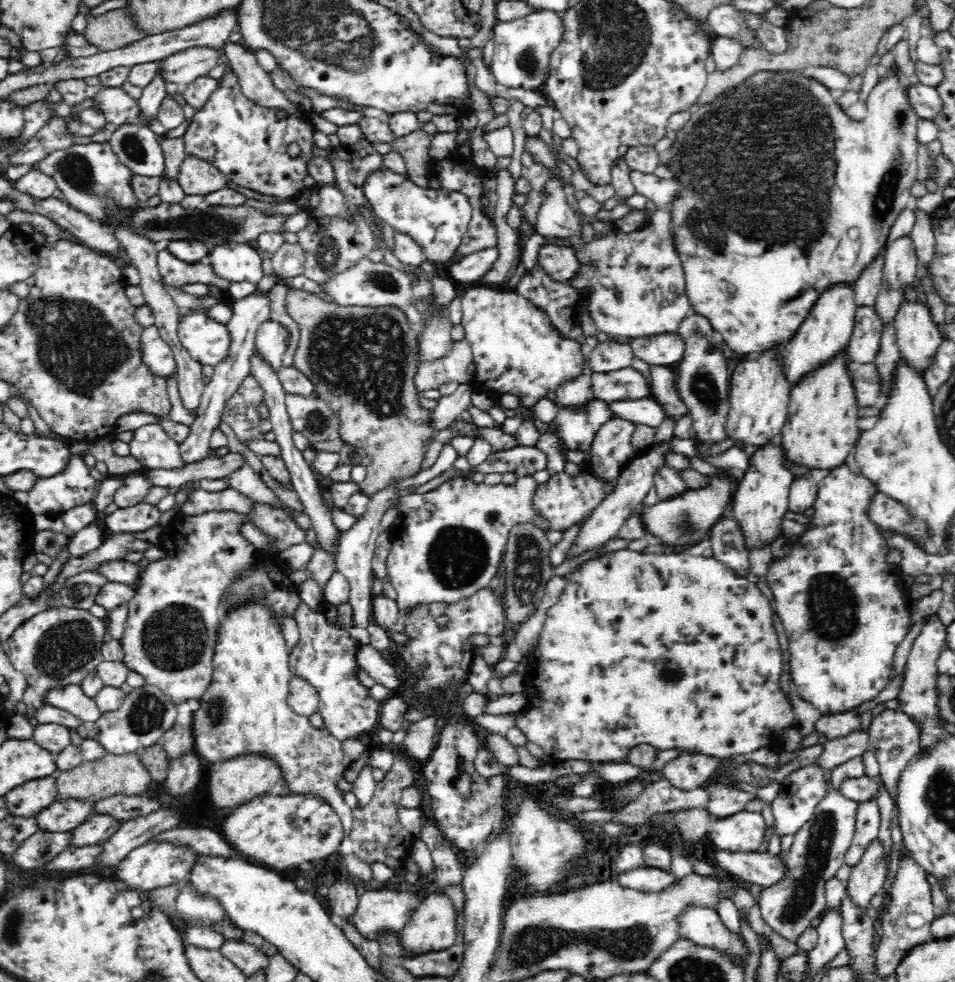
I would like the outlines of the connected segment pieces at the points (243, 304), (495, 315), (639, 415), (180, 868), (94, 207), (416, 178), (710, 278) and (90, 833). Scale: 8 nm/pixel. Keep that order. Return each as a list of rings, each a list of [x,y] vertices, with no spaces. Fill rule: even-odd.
[[[262,292],[252,294],[229,302],[232,310],[232,316],[225,327],[228,329],[230,344],[228,345],[227,355],[213,366],[213,375],[210,380],[205,383],[201,401],[196,410],[197,416],[193,420],[190,427],[189,435],[179,443],[179,457],[184,461],[184,465],[192,465],[208,458],[210,450],[209,445],[212,431],[218,428],[220,424],[221,414],[224,410],[227,400],[235,393],[238,385],[243,378],[250,373],[250,358],[254,355],[255,336],[261,322],[270,319],[270,298],[268,293]]]
[[[480,285],[468,289],[460,299],[461,325],[476,363],[472,391],[516,394],[519,406],[533,409],[538,400],[546,398],[546,390],[553,392],[556,385],[580,374],[584,356],[581,346],[562,338],[548,317],[518,293]]]
[[[652,397],[607,402],[607,409],[614,418],[652,427],[658,426],[666,418],[664,408]]]
[[[168,839],[152,840],[128,853],[128,856],[117,865],[116,877],[128,883],[132,889],[151,891],[189,878],[201,855],[188,843],[176,843]]]
[[[92,142],[91,144],[74,144],[61,149],[53,150],[44,158],[34,162],[30,167],[34,170],[39,170],[46,176],[52,178],[56,183],[58,190],[64,193],[66,202],[72,207],[86,213],[92,220],[109,221],[109,218],[114,215],[121,219],[123,216],[117,214],[118,207],[135,207],[138,205],[138,200],[132,192],[129,180],[133,175],[131,170],[119,161],[118,155],[113,151],[109,142],[98,144]]]
[[[422,129],[416,130],[404,137],[396,137],[390,146],[398,152],[405,160],[406,176],[418,186],[430,187],[430,180],[433,173],[429,170],[429,144],[431,138]]]
[[[888,70],[886,76],[882,76],[867,98],[867,116],[864,121],[858,123],[850,119],[847,114],[836,104],[828,88],[814,77],[802,73],[771,73],[760,72],[742,82],[734,88],[732,94],[720,96],[716,102],[708,106],[700,106],[690,109],[691,118],[685,126],[676,132],[676,142],[673,142],[666,155],[664,163],[672,169],[674,177],[680,177],[684,183],[684,190],[678,196],[678,200],[672,204],[672,233],[676,235],[676,250],[680,255],[685,275],[686,294],[690,299],[693,312],[704,315],[710,319],[710,323],[728,344],[734,355],[743,357],[750,352],[765,352],[785,345],[795,335],[802,322],[806,320],[810,310],[814,308],[818,298],[823,296],[826,290],[845,284],[854,286],[856,280],[864,272],[873,266],[874,260],[880,258],[880,254],[887,250],[890,242],[888,237],[896,217],[902,209],[913,203],[910,188],[916,180],[916,168],[918,168],[918,146],[916,113],[911,110],[905,88],[900,82],[902,73],[899,70]],[[728,234],[740,234],[744,238],[762,240],[766,242],[766,252],[760,256],[740,256],[736,250],[728,244]]]
[[[95,813],[88,817],[84,824],[72,831],[72,845],[88,846],[89,844],[104,843],[110,836],[114,836],[124,822],[116,817],[104,813]]]

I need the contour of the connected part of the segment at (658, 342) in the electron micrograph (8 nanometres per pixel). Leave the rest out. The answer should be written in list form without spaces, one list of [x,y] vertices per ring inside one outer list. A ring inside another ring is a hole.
[[[676,332],[650,338],[633,338],[626,343],[634,356],[649,366],[673,366],[683,353],[683,342]]]

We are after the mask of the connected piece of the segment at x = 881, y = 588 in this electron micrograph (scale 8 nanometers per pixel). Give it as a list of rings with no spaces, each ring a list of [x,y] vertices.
[[[845,465],[836,468],[828,474],[819,477],[817,500],[810,515],[810,526],[806,526],[806,531],[800,540],[792,542],[790,553],[783,558],[776,559],[770,566],[768,574],[766,574],[766,581],[772,593],[774,594],[774,601],[776,602],[775,612],[782,622],[782,628],[788,638],[790,651],[790,678],[798,696],[808,702],[810,706],[814,706],[820,714],[832,715],[840,712],[850,712],[856,709],[863,702],[868,702],[876,698],[888,684],[890,672],[893,666],[893,656],[898,644],[904,639],[913,625],[910,619],[911,602],[908,592],[902,591],[901,583],[903,574],[894,564],[886,562],[887,554],[890,549],[884,543],[883,530],[876,527],[867,516],[865,516],[866,508],[872,500],[872,496],[876,494],[876,487],[872,485],[864,476],[856,477],[854,473],[850,473],[850,468]]]

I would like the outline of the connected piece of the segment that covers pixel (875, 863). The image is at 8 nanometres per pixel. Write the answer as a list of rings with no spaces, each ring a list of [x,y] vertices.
[[[873,840],[864,849],[858,863],[853,864],[850,878],[845,883],[847,897],[862,910],[870,906],[870,900],[882,892],[888,863],[880,840]]]

